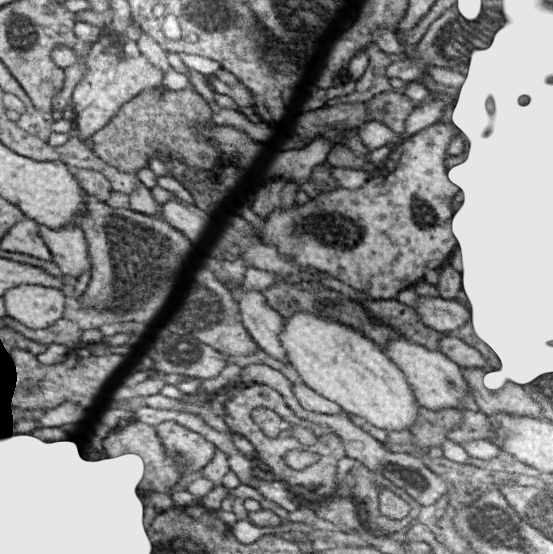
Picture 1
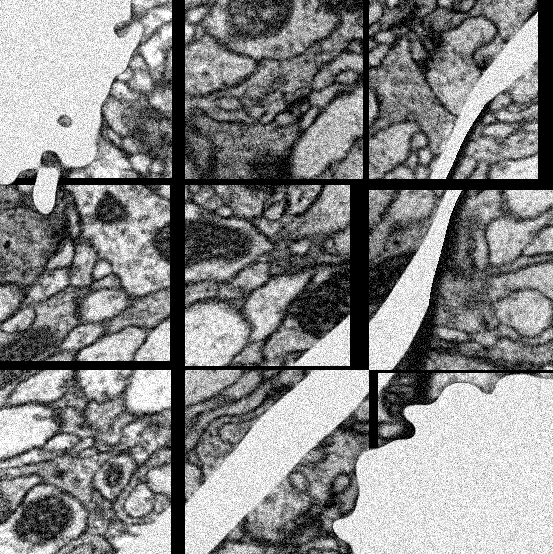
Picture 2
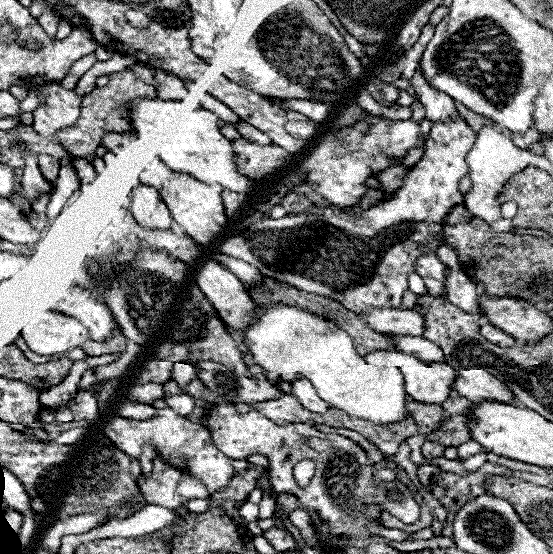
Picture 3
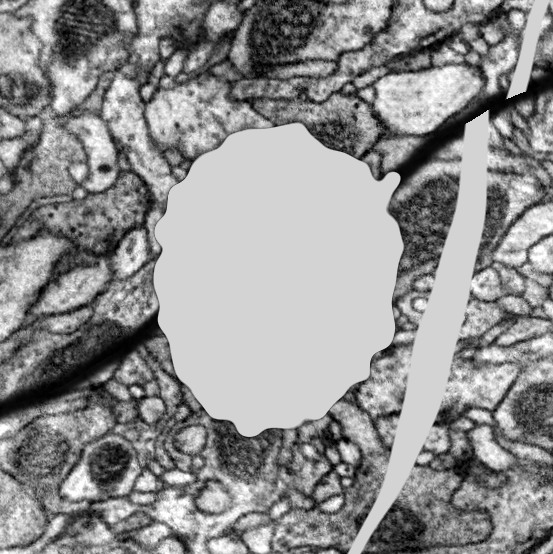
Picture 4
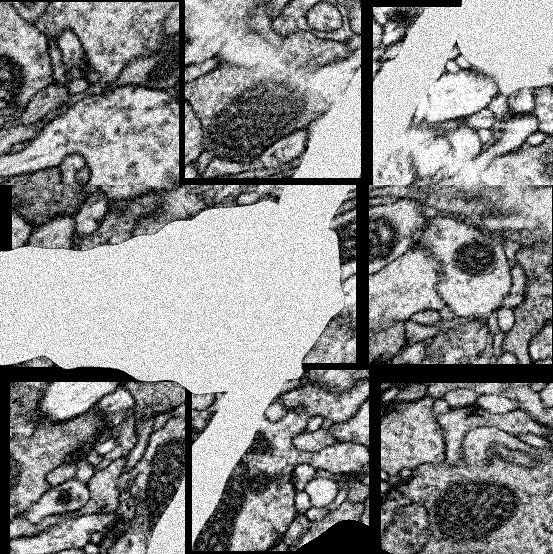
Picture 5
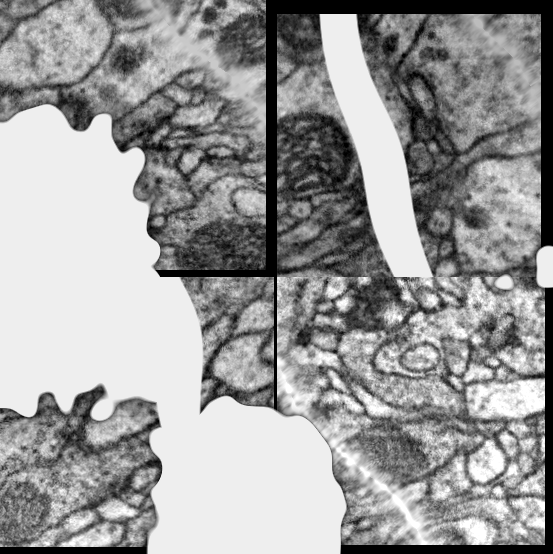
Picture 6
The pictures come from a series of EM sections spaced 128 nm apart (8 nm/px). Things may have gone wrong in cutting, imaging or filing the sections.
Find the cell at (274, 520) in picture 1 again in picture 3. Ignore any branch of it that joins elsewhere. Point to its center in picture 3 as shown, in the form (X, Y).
(283, 541)

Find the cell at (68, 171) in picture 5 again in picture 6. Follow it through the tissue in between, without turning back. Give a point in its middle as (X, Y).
(438, 222)

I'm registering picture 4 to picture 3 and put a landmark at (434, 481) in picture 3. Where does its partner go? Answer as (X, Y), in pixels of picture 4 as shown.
(151, 419)

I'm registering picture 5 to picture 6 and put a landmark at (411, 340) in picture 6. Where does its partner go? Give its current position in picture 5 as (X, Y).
(311, 0)

